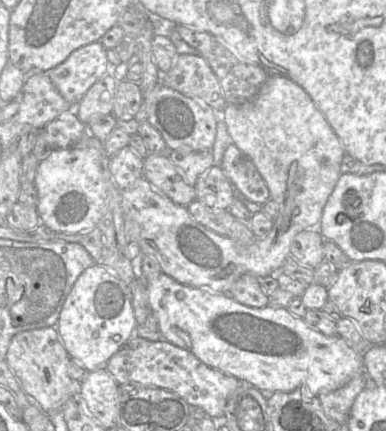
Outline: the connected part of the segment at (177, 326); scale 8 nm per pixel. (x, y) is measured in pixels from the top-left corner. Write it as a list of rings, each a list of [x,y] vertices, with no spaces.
[[[163,272],[145,283],[151,309],[164,340],[191,352],[207,366],[249,383],[266,394],[291,392],[305,386],[318,396],[339,389],[354,377],[364,374],[362,355],[350,347],[345,339],[339,335],[324,335],[286,308],[246,306],[227,293],[183,285]]]

